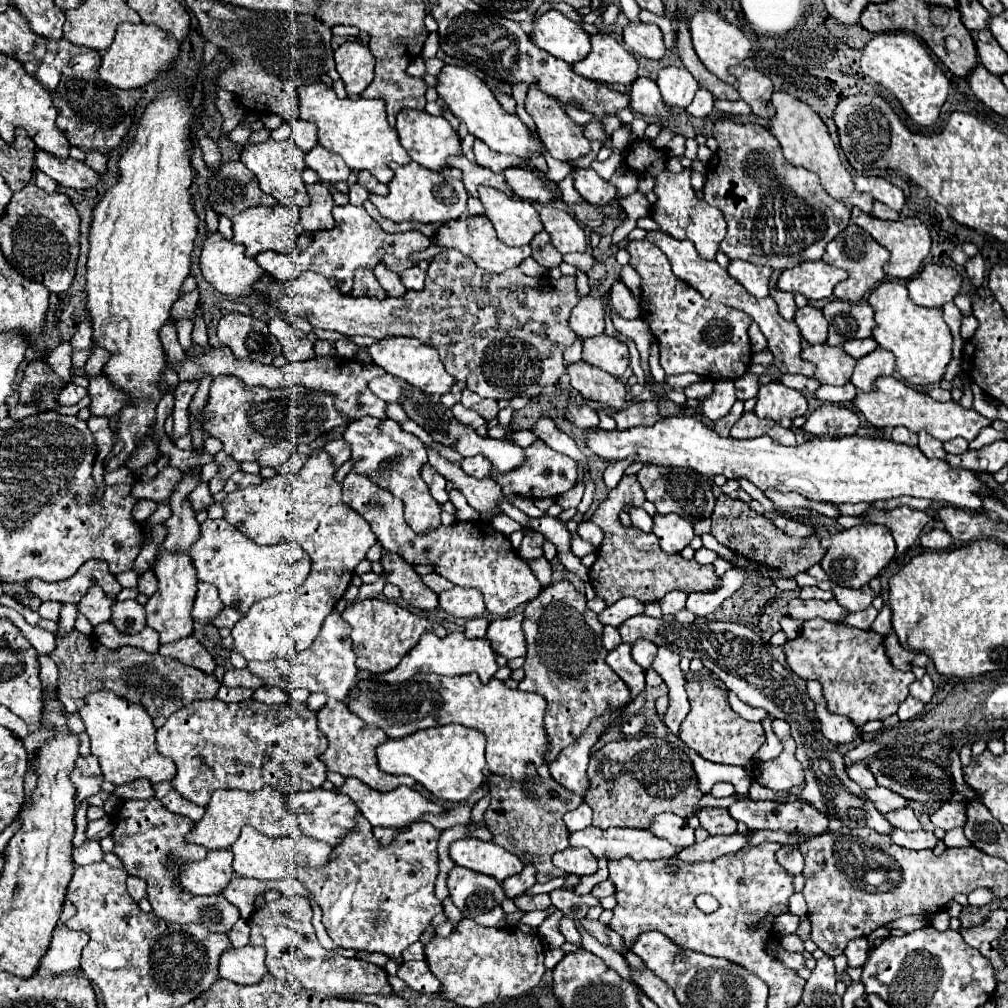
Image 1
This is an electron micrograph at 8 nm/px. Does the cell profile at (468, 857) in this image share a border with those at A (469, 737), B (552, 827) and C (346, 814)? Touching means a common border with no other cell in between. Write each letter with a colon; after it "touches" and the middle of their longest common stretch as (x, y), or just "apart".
A: apart
B: touches (508, 851)
C: apart

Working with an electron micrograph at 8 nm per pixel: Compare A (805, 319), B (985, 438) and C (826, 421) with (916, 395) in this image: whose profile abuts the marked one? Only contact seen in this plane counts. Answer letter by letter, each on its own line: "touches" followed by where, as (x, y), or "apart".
A: apart
B: touches (978, 432)
C: touches (830, 402)

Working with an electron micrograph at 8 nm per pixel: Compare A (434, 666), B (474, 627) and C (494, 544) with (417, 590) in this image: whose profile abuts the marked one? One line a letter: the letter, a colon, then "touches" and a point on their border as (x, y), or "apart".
A: apart
B: apart
C: touches (399, 554)

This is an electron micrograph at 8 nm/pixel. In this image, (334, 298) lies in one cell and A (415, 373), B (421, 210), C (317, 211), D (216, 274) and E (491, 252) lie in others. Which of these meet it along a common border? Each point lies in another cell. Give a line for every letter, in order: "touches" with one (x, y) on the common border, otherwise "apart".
A: touches (426, 345)
B: apart
C: apart
D: touches (256, 282)
E: touches (476, 264)

